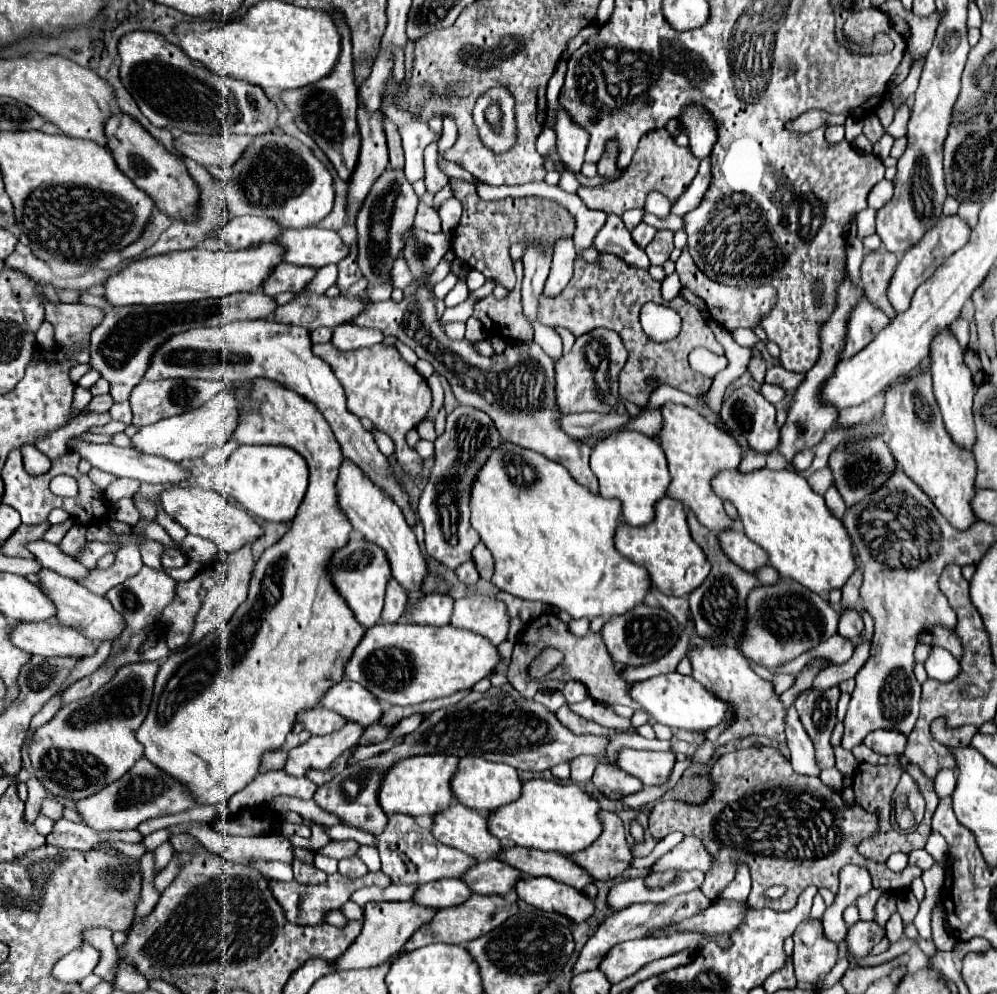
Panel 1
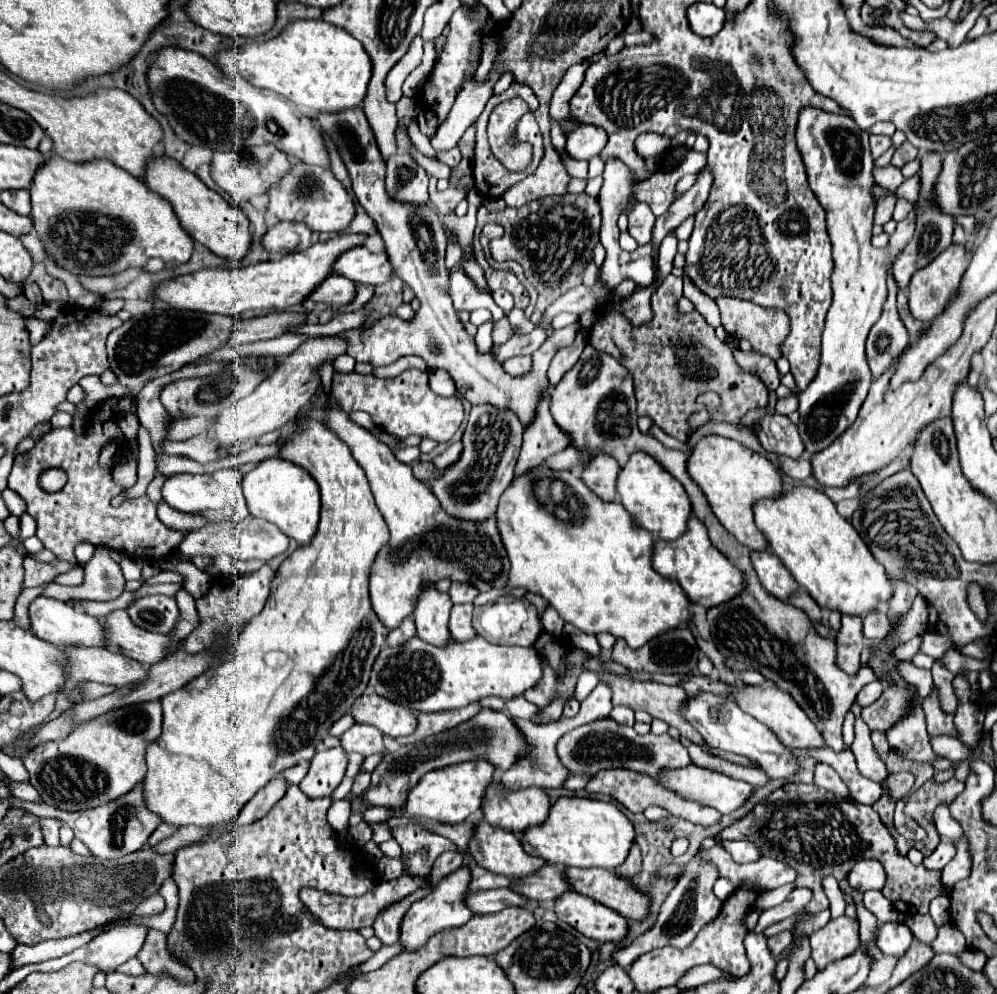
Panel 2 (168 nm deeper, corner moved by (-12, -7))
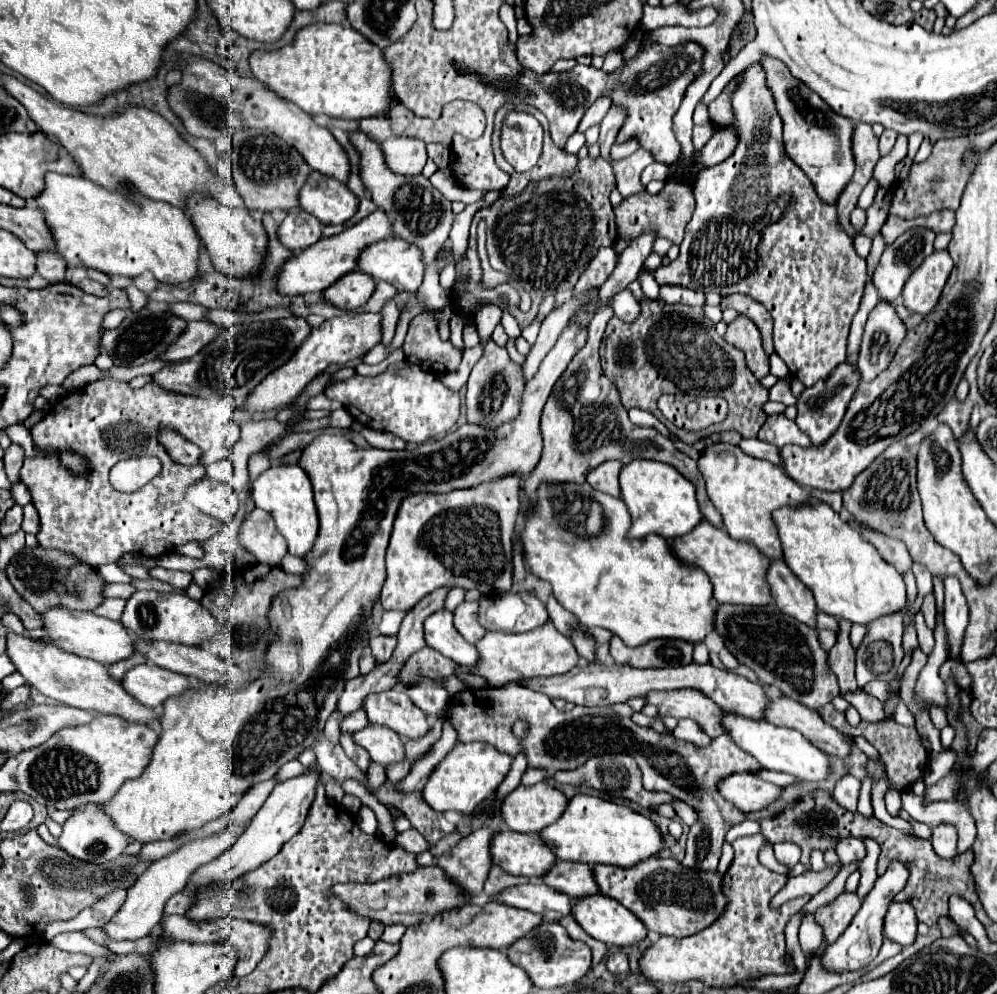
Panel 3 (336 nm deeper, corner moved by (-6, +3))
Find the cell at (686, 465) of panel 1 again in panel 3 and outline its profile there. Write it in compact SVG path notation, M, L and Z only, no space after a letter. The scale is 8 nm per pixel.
M712 444L698 458L698 470L706 482L706 492L722 514L726 532L734 540L754 544L768 558L782 558L782 548L778 540L776 526L772 522L772 510L780 506L800 506L810 502L810 494L806 494L786 472L768 462L754 456L748 456L740 446L734 444Z

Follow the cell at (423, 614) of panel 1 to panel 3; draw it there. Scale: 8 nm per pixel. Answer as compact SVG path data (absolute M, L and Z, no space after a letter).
M462 602L454 610L454 626L466 642L474 644L474 640L480 640L486 630L478 624L478 602Z

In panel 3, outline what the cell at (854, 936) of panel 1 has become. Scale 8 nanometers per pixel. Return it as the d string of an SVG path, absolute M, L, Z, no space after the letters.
M892 902L884 918L884 936L900 946L908 946L916 938L916 914L906 902Z

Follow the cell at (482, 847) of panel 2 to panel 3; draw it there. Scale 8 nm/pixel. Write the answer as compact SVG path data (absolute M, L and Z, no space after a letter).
M500 830L490 840L492 862L504 872L526 878L542 878L554 864L554 852L536 834Z

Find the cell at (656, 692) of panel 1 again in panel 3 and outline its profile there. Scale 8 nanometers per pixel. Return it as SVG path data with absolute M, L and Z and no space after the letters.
M722 712L722 726L726 734L740 746L744 752L756 758L758 764L762 764L764 770L776 770L792 774L798 780L806 782L822 782L830 772L830 762L824 752L820 752L814 744L810 744L800 732L784 726L774 726L766 720L750 720L746 716L734 714L734 712Z

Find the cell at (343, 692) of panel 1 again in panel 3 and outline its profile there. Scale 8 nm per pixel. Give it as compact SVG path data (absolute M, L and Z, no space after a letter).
M404 688L368 694L362 710L370 722L386 724L402 738L418 738L430 728L430 718L410 700Z

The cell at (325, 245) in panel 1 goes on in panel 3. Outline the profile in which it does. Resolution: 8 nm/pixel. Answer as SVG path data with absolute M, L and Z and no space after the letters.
M398 238L368 244L358 256L358 270L390 282L398 292L416 292L424 276L418 248Z

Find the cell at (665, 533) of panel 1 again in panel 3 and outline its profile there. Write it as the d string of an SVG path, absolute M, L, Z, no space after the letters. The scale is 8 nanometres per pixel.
M706 518L698 522L694 530L690 530L686 536L678 536L670 544L672 554L686 566L696 566L704 570L714 586L714 600L716 602L734 602L734 604L752 604L752 606L764 606L772 600L770 588L766 584L766 568L768 558L758 552L752 544L734 542L724 530L714 528Z

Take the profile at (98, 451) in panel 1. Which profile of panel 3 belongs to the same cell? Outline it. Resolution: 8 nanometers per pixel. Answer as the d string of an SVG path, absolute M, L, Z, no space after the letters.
M202 478L188 488L188 498L196 502L202 512L212 514L216 520L228 524L238 510L238 498L230 484Z

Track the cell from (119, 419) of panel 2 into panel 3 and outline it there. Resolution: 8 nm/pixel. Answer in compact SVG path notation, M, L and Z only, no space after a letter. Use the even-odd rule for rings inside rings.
M112 378L96 380L88 386L84 386L82 390L70 392L66 400L60 400L54 406L54 412L48 412L30 430L32 438L34 438L34 448L40 454L34 458L26 458L24 466L20 470L20 482L26 484L26 488L30 490L32 504L36 506L36 510L40 514L40 530L36 534L38 544L42 548L62 550L62 552L90 564L92 568L98 568L102 564L116 562L124 552L140 552L142 556L158 558L176 546L182 546L192 540L202 542L219 532L224 524L198 526L200 516L192 518L190 508L184 508L191 504L200 510L196 506L196 502L192 502L190 498L188 498L188 504L184 504L184 494L186 494L186 488L190 484L194 484L194 480L202 478L202 468L176 464L156 440L156 432L158 432L160 424L164 424L168 428L174 428L176 432L180 432L182 436L186 436L188 440L198 444L200 448L208 448L208 442L204 442L204 438L202 438L202 404L204 404L204 400L200 400L196 396L164 392L156 384L146 384L144 388L132 390L128 386L128 382L118 382ZM60 452L74 452L74 454L82 456L88 462L86 474L84 476L74 474L64 464L60 464L60 458L58 458ZM130 452L144 452L144 454L160 458L162 472L158 476L154 476L146 486L138 488L136 492L126 494L126 492L118 492L110 486L108 472L118 460L128 458Z

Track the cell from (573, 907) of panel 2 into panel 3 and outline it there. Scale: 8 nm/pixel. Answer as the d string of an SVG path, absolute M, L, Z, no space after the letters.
M590 894L590 896L580 896L572 900L572 916L574 920L596 940L612 946L632 946L640 942L646 936L644 924L630 912L626 910L618 900L606 896L606 894Z

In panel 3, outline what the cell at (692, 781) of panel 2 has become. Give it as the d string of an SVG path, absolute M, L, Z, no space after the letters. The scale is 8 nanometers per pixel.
M730 774L718 782L718 792L742 812L756 812L766 808L778 794L780 786L760 780L754 774Z

